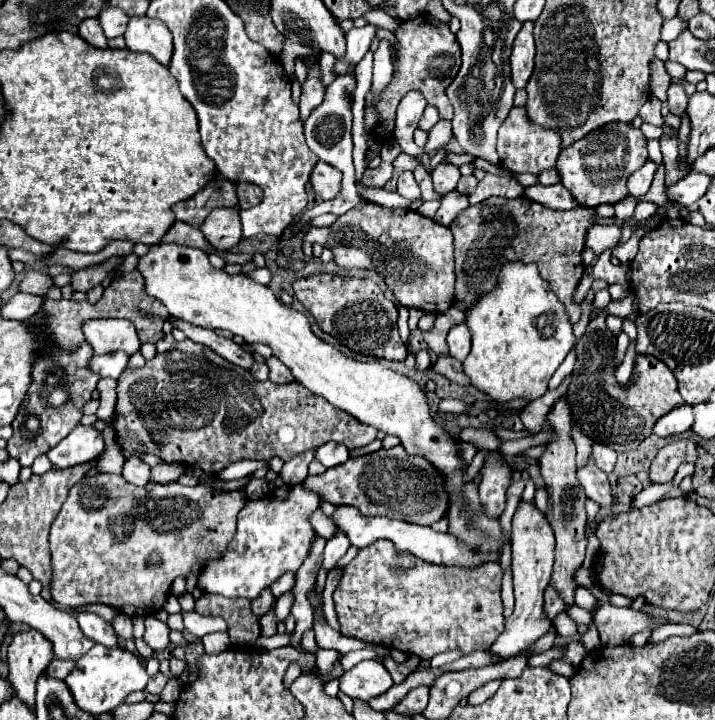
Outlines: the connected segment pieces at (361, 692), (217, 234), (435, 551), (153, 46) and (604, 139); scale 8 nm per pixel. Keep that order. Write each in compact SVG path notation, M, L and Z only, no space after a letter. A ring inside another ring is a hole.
M364 660L354 668L346 670L340 678L340 690L350 698L370 700L384 694L394 682L390 672L378 660Z
M216 208L208 214L206 222L200 228L206 240L218 250L232 250L240 238L240 210L238 208Z
M336 506L334 514L332 514L334 522L344 522L344 532L350 536L350 542L356 548L366 548L368 544L386 538L392 540L394 546L402 552L410 552L414 556L418 556L420 560L426 560L430 564L444 564L444 566L478 566L482 562L492 562L498 560L496 554L474 554L470 552L466 546L458 544L458 540L450 534L440 534L434 532L432 528L426 526L416 526L416 524L408 524L404 520L392 520L386 516L364 516L358 508L352 506Z
M130 16L128 32L124 32L126 46L132 52L148 52L160 64L168 66L172 56L172 34L164 28L162 20L152 20L150 16Z
M614 122L588 132L584 138L564 148L558 158L556 170L562 176L562 184L568 188L568 192L576 198L580 206L596 208L604 202L616 204L622 198L626 198L628 196L626 176L638 170L646 160L648 160L648 150L644 134L632 124ZM620 144L624 150L624 158L620 158Z

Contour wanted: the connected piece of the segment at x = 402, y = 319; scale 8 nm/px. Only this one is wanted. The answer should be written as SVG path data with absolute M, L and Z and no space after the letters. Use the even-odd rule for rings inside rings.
M398 306L398 330L400 330L400 338L404 338L404 342L408 342L410 336L410 328L408 328L408 308L406 306Z

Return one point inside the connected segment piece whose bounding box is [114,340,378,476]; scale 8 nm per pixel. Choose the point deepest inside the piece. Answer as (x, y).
(194, 408)

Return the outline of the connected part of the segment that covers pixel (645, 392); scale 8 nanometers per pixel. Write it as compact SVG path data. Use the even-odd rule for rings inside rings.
M608 328L586 330L582 338L576 342L574 350L576 364L564 398L570 404L572 422L576 422L592 442L610 446L618 454L630 452L652 434L652 426L662 414L666 414L674 406L684 404L670 368L664 362L656 360L654 356L638 354L634 364L636 378L628 386L620 386L614 376L616 336Z

